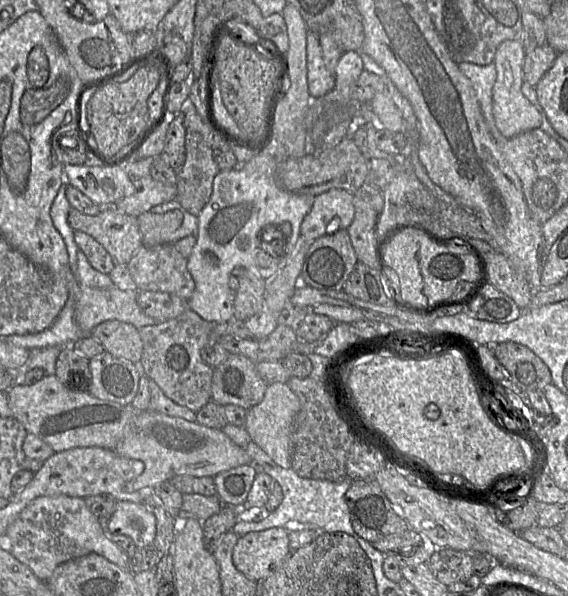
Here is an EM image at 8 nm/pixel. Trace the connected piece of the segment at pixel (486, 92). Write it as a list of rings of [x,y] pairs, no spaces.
[[[464,62],[458,66],[460,71],[471,81],[476,91],[482,113],[496,145],[497,143],[503,143],[510,139],[503,137],[494,123],[492,89],[497,77],[495,64],[492,62],[488,65],[481,66]]]

